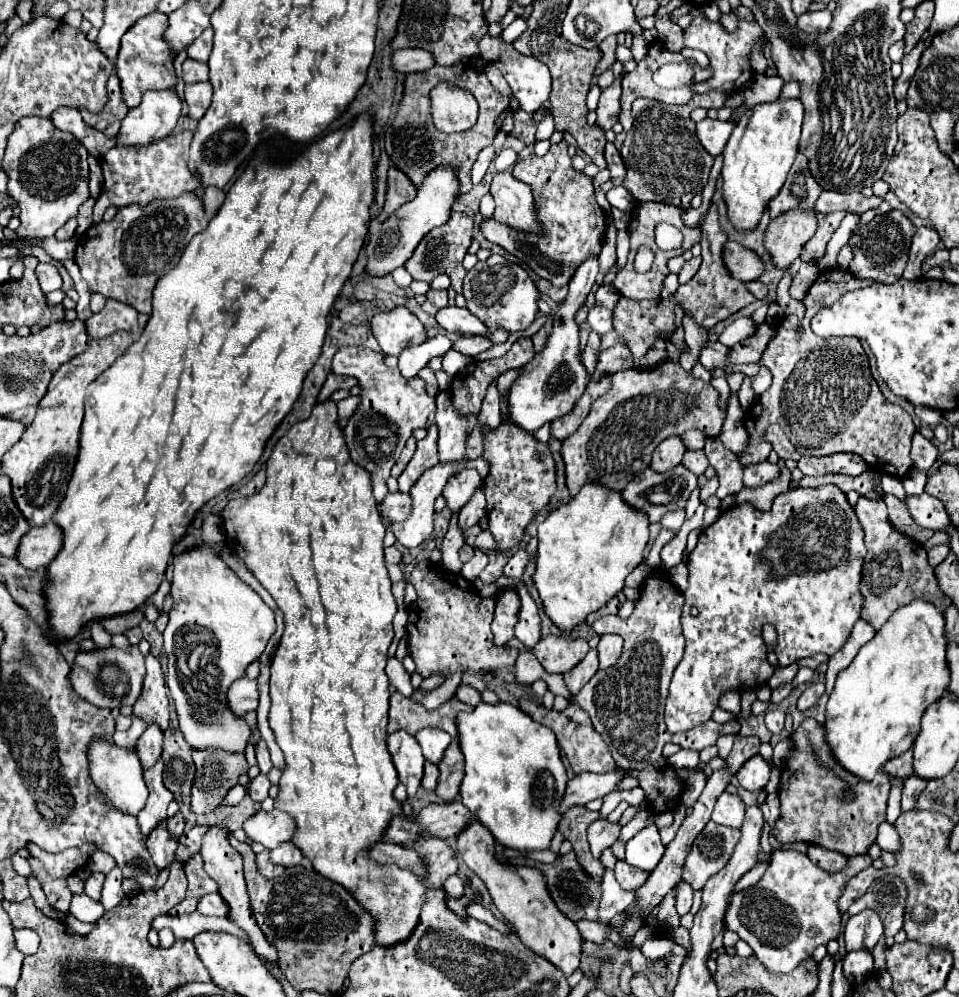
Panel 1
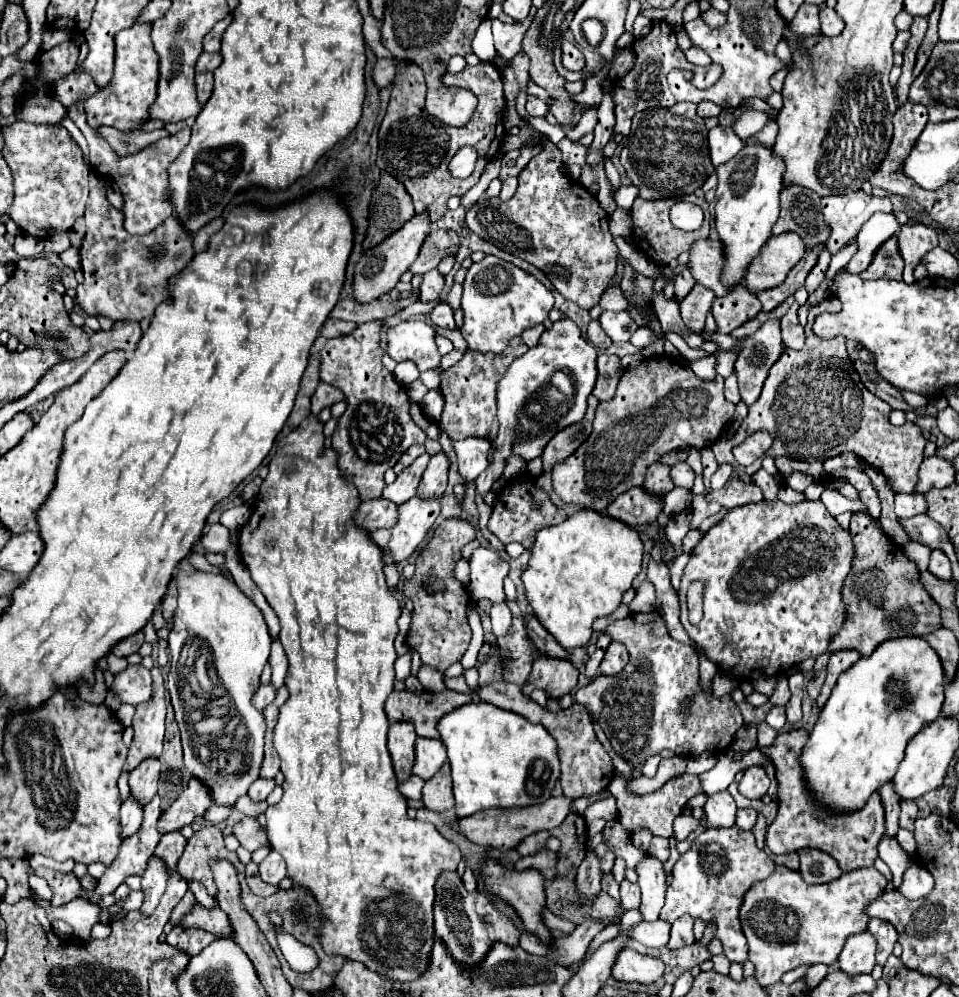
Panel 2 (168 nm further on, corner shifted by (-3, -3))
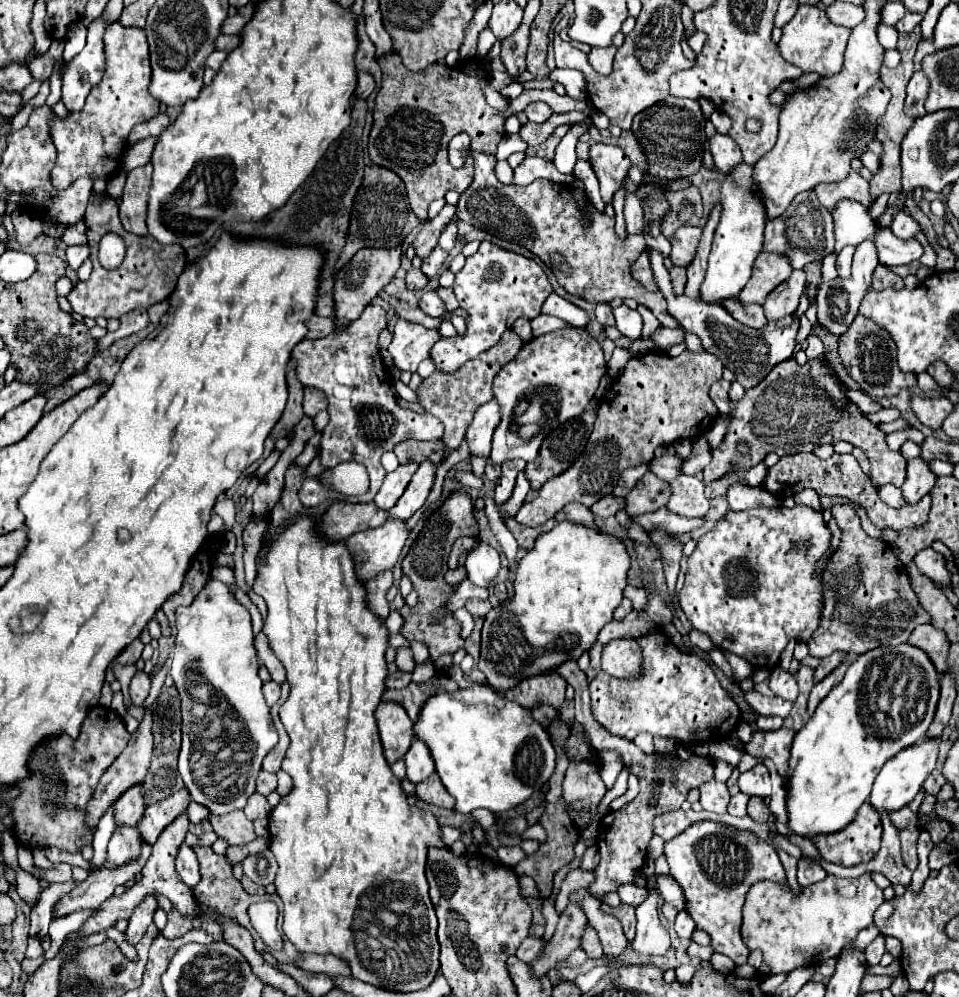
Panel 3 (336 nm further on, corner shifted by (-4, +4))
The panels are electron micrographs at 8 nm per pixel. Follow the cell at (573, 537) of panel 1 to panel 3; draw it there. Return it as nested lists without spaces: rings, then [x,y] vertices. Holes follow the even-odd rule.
[[[561,522],[553,530],[541,534],[535,540],[535,546],[517,564],[513,602],[509,602],[509,606],[501,604],[499,608],[493,608],[485,618],[481,632],[481,660],[477,668],[487,676],[487,682],[499,692],[505,692],[517,686],[517,682],[533,674],[553,670],[561,662],[579,658],[589,650],[595,644],[599,630],[613,620],[613,610],[623,600],[629,568],[631,558],[623,540],[603,530]]]

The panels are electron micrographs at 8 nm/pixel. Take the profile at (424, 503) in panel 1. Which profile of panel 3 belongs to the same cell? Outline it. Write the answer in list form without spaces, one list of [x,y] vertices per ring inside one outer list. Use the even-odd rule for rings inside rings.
[[[389,518],[383,526],[363,530],[347,540],[359,570],[357,576],[367,582],[381,570],[391,570],[401,556],[401,550],[409,538],[409,526],[401,518]]]

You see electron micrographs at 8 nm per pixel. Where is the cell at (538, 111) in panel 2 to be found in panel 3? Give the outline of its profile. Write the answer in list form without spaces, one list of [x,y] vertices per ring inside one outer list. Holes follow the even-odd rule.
[[[531,102],[531,104],[525,108],[525,114],[527,114],[527,118],[529,118],[531,122],[541,124],[541,122],[545,122],[545,120],[553,114],[553,110],[551,110],[545,102]]]

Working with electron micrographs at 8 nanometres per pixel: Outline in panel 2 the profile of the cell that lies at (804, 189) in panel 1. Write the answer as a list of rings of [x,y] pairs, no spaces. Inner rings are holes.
[[[788,187],[782,191],[782,201],[780,201],[780,217],[774,223],[772,235],[782,235],[782,233],[798,233],[800,239],[806,245],[806,251],[814,251],[818,245],[826,245],[830,237],[830,227],[824,221],[824,215],[820,213],[820,195],[812,193],[810,189],[804,187]]]

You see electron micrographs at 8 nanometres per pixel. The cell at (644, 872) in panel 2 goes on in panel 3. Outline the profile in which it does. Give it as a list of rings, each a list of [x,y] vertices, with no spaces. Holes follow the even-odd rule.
[[[649,886],[649,894],[643,904],[637,906],[637,936],[633,948],[641,954],[665,954],[669,948],[669,934],[659,922],[659,892]]]

